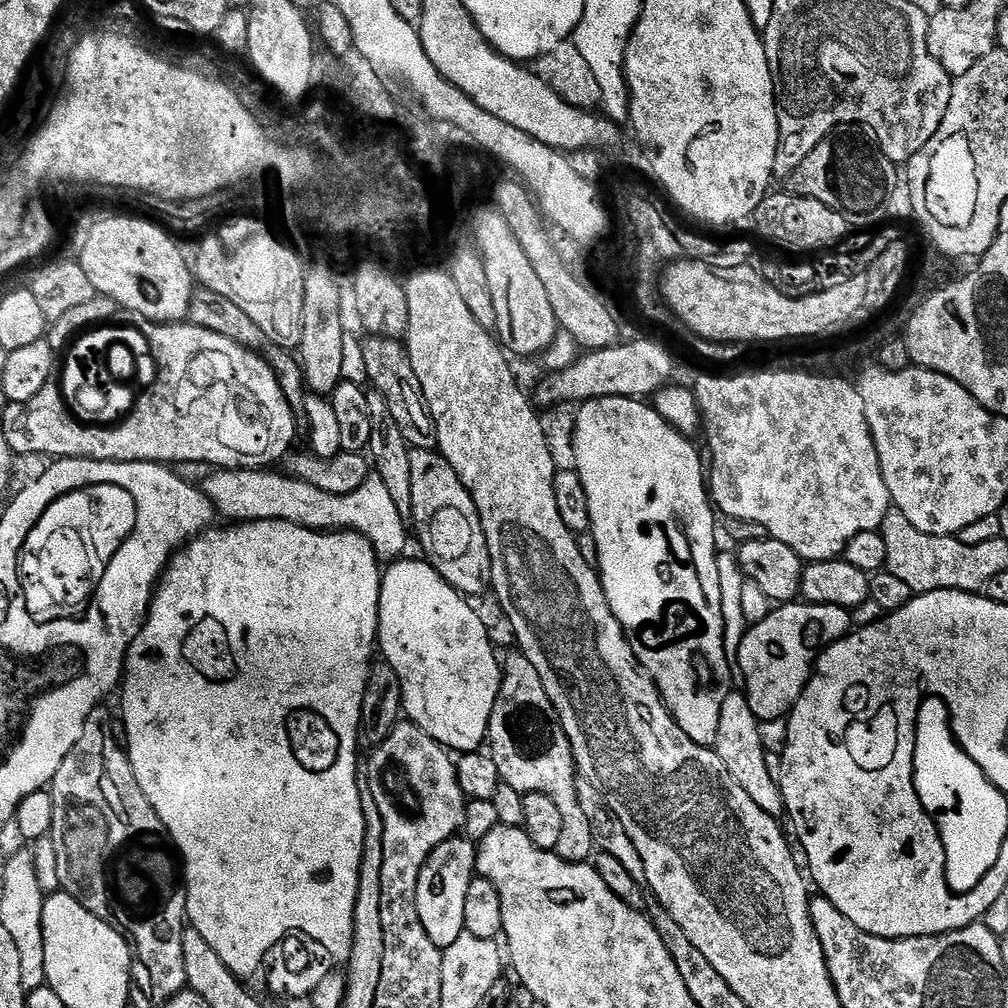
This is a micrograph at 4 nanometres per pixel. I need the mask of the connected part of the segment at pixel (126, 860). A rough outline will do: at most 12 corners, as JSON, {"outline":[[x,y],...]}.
{"outline":[[107,707],[50,785],[58,882],[187,985],[188,894]]}

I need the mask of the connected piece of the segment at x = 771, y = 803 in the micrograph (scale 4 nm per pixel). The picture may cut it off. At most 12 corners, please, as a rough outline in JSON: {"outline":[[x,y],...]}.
{"outline":[[743,691],[729,692],[714,750],[766,814],[784,799],[760,723]]}

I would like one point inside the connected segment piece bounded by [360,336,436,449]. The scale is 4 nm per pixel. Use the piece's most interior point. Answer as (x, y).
(386, 362)

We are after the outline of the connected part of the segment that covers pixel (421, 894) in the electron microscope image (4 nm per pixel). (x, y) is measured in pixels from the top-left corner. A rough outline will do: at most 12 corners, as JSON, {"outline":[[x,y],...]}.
{"outline":[[442,842],[420,869],[418,918],[430,942],[464,933],[477,845]]}

